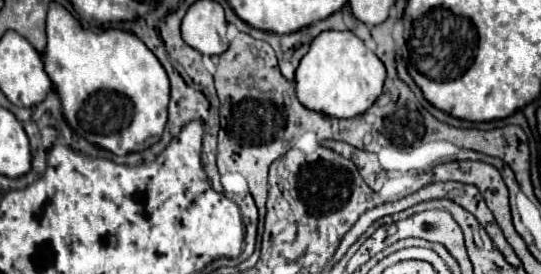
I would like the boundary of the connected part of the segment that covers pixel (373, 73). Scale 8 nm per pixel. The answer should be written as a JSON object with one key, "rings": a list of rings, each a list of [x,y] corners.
{"rings":[[[323,31],[317,35],[309,51],[299,61],[295,71],[295,95],[299,103],[311,111],[325,113],[339,119],[361,115],[381,95],[385,79],[385,67],[381,59],[363,45],[363,41],[351,31]]]}

